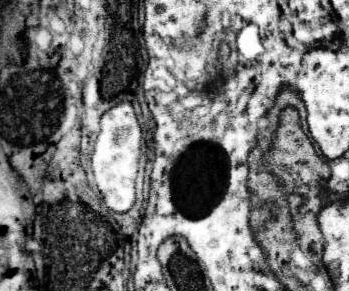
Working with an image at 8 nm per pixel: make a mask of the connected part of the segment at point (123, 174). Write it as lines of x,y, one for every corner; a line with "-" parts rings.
121,101
101,117
101,131
95,141
95,149
91,155
91,169
95,175
95,183
103,195
105,205
111,211
125,213
135,203
135,177
139,165
139,151
143,133
131,101

